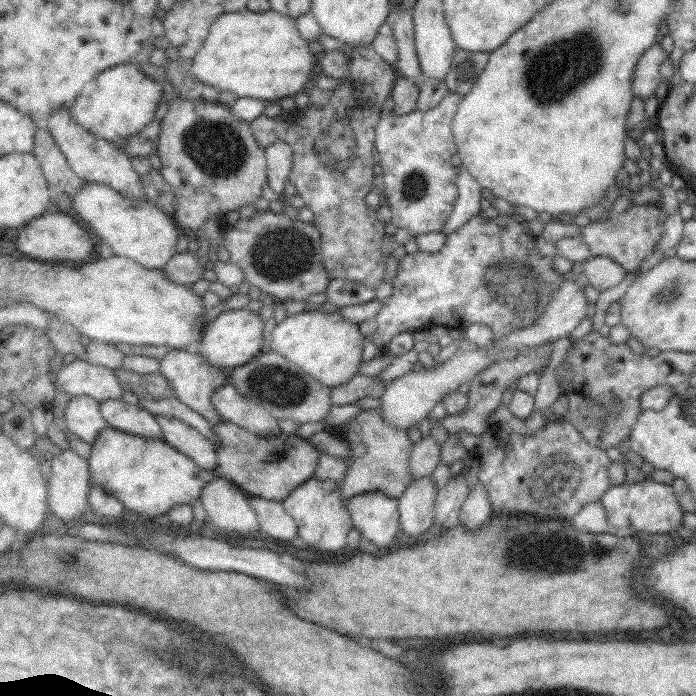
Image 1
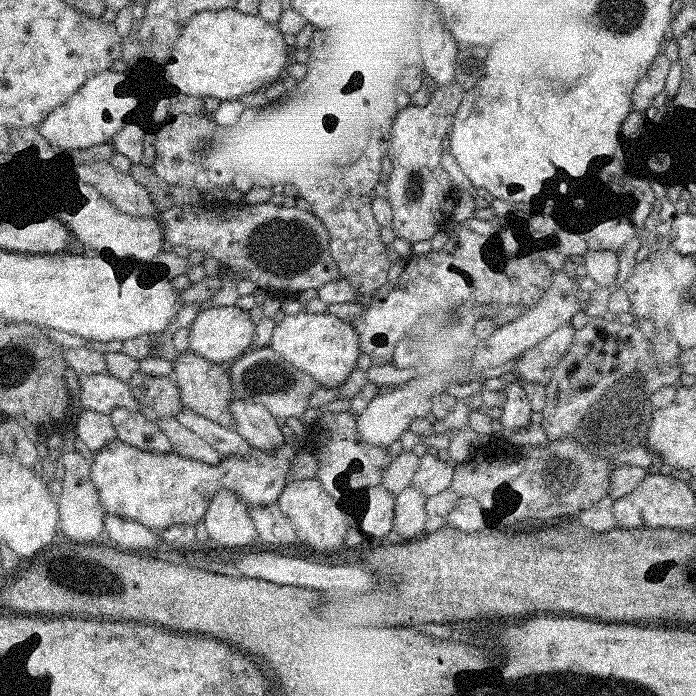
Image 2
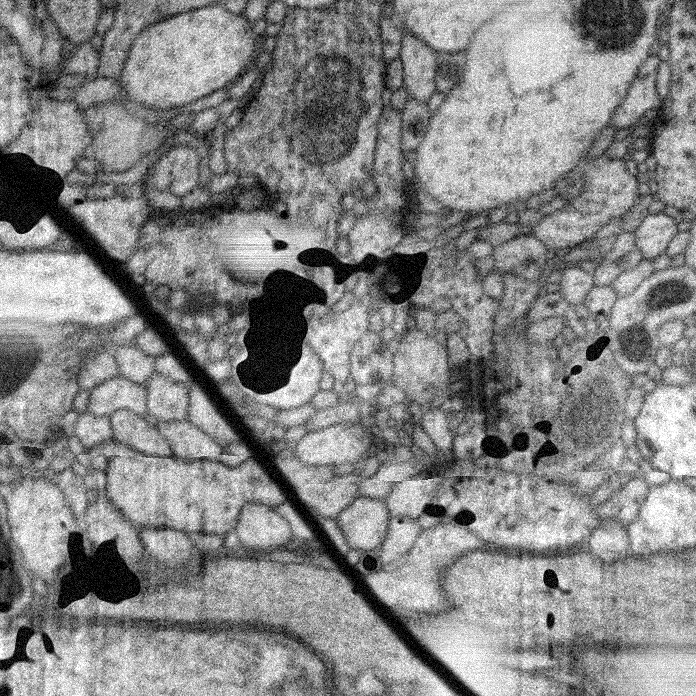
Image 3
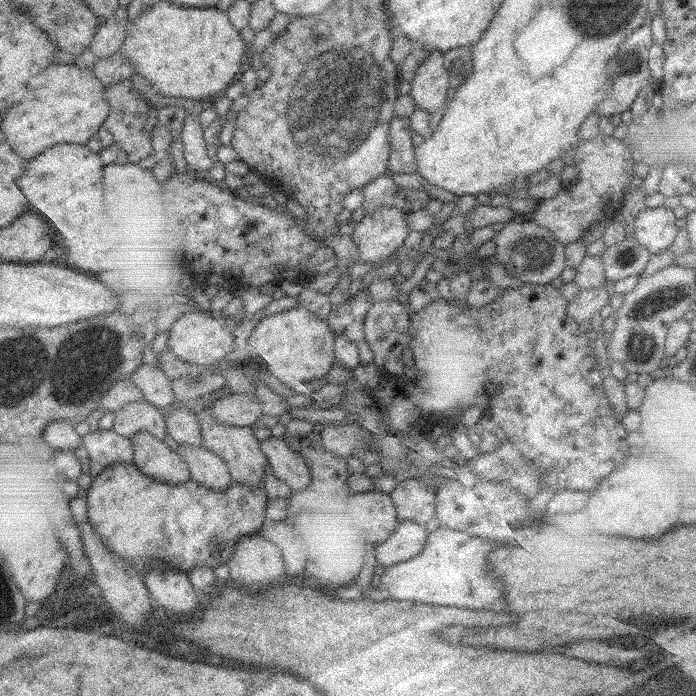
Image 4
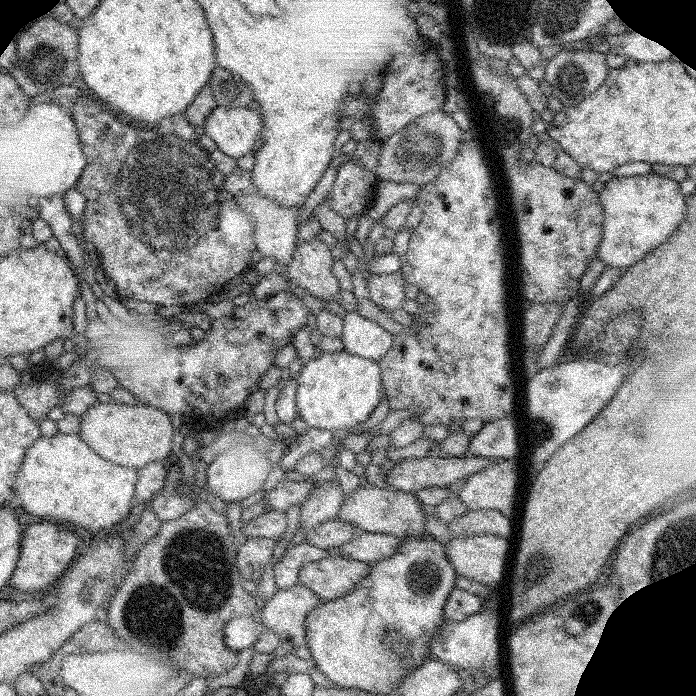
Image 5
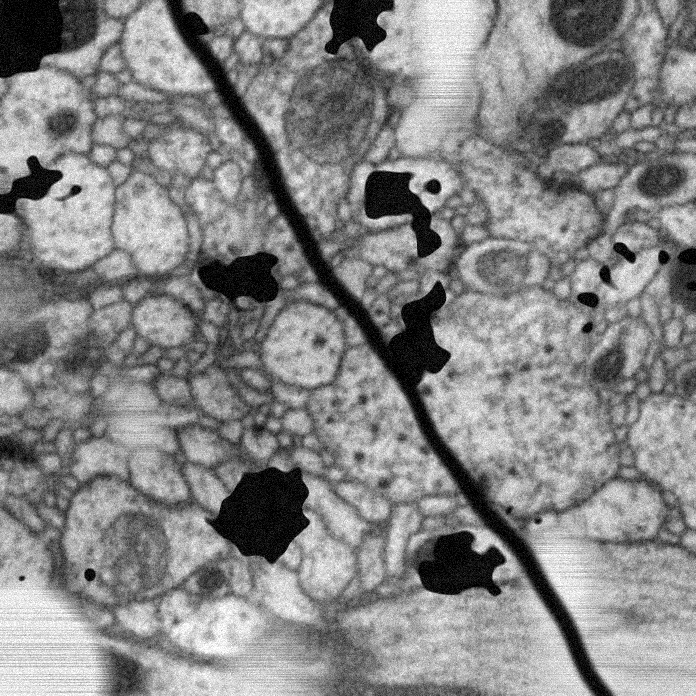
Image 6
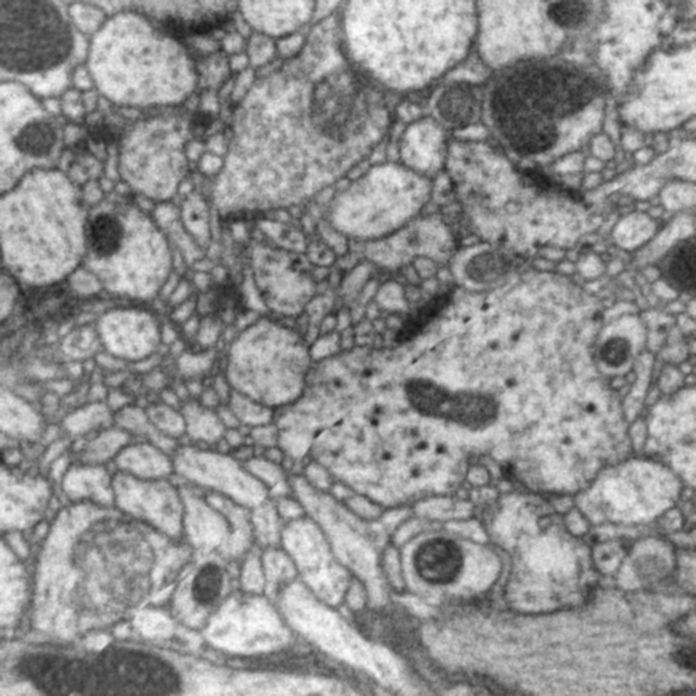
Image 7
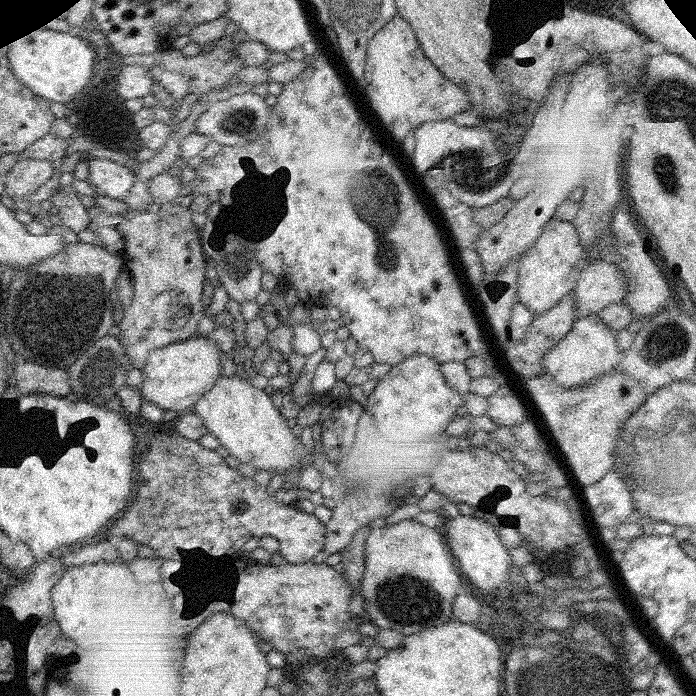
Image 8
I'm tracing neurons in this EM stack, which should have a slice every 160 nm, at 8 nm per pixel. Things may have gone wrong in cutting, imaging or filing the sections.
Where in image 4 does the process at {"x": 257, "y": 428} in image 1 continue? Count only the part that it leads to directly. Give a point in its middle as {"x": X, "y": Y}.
{"x": 290, "y": 468}

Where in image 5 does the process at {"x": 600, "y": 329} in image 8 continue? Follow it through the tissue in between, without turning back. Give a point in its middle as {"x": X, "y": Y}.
{"x": 366, "y": 548}

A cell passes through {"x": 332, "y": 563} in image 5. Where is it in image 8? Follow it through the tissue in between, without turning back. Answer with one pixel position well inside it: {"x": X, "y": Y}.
{"x": 579, "y": 424}

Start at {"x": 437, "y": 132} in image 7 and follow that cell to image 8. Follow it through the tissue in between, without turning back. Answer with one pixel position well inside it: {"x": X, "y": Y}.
{"x": 175, "y": 377}

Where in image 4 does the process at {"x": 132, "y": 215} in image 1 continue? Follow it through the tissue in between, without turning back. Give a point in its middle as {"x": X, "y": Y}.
{"x": 64, "y": 185}

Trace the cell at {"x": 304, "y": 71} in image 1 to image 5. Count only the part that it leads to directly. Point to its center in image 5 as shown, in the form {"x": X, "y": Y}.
{"x": 20, "y": 303}

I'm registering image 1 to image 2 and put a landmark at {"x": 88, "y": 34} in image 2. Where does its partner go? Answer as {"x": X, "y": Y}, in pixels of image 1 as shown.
{"x": 101, "y": 26}

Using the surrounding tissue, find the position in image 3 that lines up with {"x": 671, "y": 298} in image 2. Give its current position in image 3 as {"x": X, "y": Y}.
{"x": 646, "y": 295}

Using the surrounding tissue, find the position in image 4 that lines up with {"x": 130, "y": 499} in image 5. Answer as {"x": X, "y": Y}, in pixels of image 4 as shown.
{"x": 101, "y": 273}

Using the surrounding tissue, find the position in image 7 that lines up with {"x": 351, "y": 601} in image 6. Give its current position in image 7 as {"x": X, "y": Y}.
{"x": 350, "y": 600}

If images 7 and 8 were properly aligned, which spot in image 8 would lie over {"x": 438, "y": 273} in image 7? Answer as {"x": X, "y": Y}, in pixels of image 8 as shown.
{"x": 256, "y": 296}

